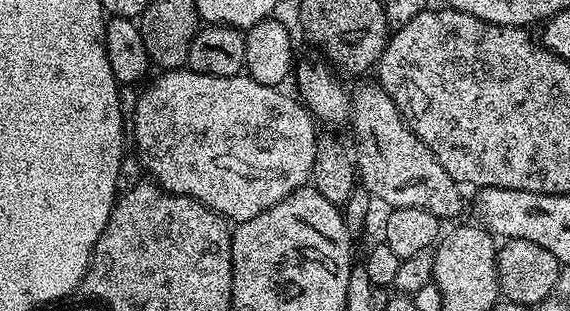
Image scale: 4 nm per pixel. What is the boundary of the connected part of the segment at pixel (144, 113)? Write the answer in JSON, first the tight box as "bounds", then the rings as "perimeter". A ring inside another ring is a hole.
{"bounds":[131,66,319,225],"perimeter":[[[187,66],[165,70],[160,75],[138,98],[133,116],[131,112],[131,140],[137,143],[136,156],[152,183],[165,192],[197,200],[234,225],[263,214],[275,202],[283,202],[287,194],[310,183],[319,139],[318,125],[309,109],[294,97],[293,101],[285,90],[260,85],[246,74],[212,76],[192,72]]]}

